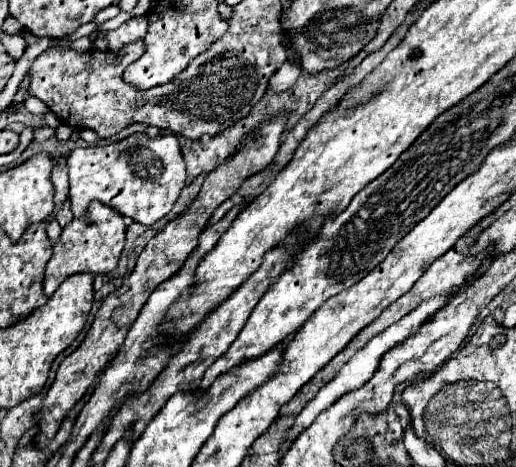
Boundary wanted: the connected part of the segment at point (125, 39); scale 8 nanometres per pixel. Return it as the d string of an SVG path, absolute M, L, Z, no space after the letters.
M132 17L130 21L122 23L118 29L108 31L108 43L110 43L110 51L120 51L122 45L126 43L134 43L138 39L142 39L148 33L148 17Z

